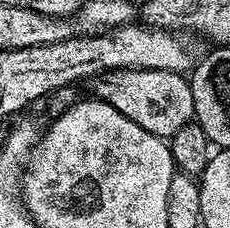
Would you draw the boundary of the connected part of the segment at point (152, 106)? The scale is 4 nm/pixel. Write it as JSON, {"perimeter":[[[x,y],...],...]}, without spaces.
{"perimeter":[[[121,68],[111,72],[101,72],[89,81],[93,99],[103,100],[108,106],[120,110],[124,118],[132,118],[136,126],[144,126],[152,134],[169,138],[185,124],[194,120],[194,103],[190,81],[183,73],[168,70],[140,70]]]}

